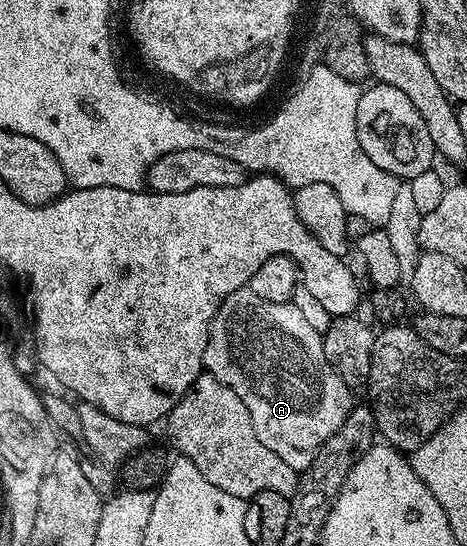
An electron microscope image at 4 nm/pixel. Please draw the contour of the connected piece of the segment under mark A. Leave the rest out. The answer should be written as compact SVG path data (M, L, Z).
M247 289L228 295L209 323L204 370L239 393L239 401L251 413L251 425L255 425L259 441L299 473L307 470L321 446L347 421L355 405L354 392L327 361L321 336L322 332L311 329L293 302L263 301L263 297L255 297Z

